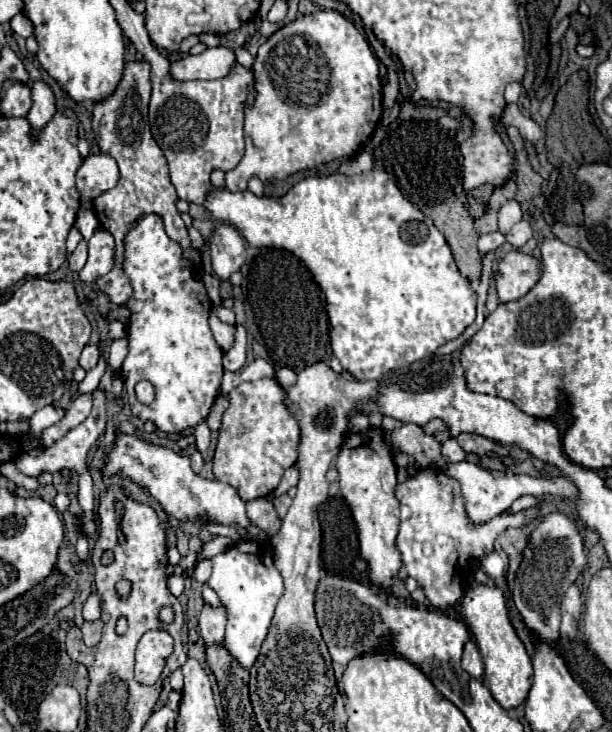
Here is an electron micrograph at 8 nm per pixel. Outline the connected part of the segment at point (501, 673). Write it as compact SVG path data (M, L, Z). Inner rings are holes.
M484 584L468 590L462 600L462 616L482 652L484 684L490 688L492 696L502 708L510 710L520 706L530 692L532 660L508 620L508 610L506 610L506 600L502 590Z

